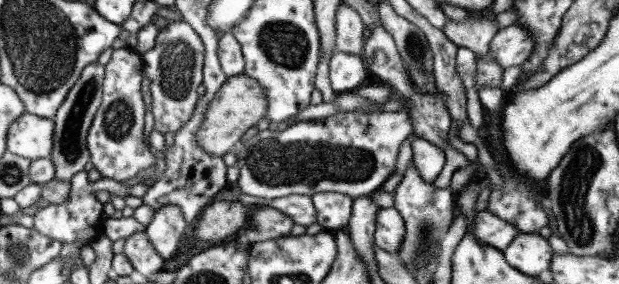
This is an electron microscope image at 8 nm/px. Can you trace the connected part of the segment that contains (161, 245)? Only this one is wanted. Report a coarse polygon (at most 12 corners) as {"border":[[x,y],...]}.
{"border":[[177,205],[154,210],[144,232],[157,255],[175,255],[187,225]]}

